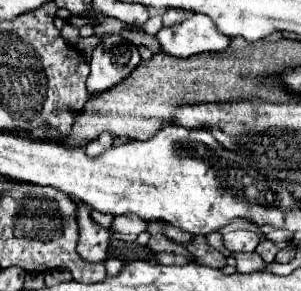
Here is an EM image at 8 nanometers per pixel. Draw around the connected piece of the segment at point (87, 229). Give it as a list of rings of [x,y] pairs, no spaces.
[[[80,206],[80,238],[76,244],[76,252],[84,262],[102,262],[108,256],[108,230],[100,228],[96,222],[90,218],[88,206]]]

